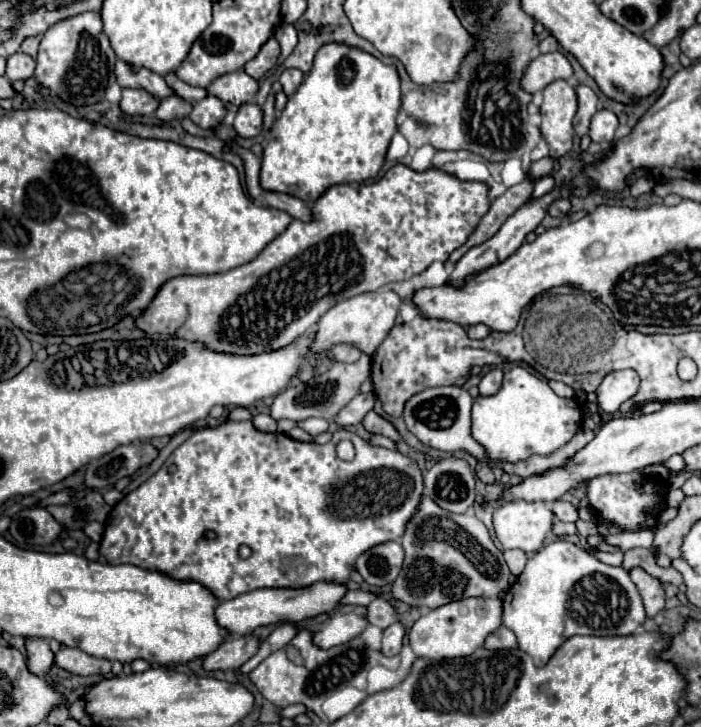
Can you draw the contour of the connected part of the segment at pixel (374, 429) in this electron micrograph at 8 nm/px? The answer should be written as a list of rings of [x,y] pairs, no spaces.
[[[369,411],[369,413],[365,415],[363,427],[365,427],[369,433],[379,433],[379,435],[385,435],[385,437],[389,437],[389,439],[393,439],[393,441],[399,441],[397,429],[395,429],[389,421],[385,421],[383,417],[379,417],[375,411]]]

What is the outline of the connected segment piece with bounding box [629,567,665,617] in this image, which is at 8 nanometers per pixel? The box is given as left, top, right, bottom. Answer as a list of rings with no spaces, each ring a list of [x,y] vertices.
[[[639,567],[631,569],[629,573],[631,573],[631,579],[633,579],[633,583],[635,583],[635,587],[637,587],[639,595],[641,595],[647,617],[655,617],[665,607],[665,591],[661,587],[661,581],[647,575]]]

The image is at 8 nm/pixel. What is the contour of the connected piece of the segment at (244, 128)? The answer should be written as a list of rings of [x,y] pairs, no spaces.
[[[245,103],[239,107],[235,121],[233,121],[233,129],[237,131],[239,137],[255,137],[259,135],[263,125],[263,111],[259,105],[255,103]]]

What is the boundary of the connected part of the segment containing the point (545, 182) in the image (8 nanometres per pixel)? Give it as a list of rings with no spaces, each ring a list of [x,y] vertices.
[[[541,177],[541,179],[535,181],[535,187],[533,187],[533,193],[531,193],[529,199],[539,199],[539,197],[543,197],[545,193],[549,193],[553,189],[555,189],[555,181],[551,177]]]

